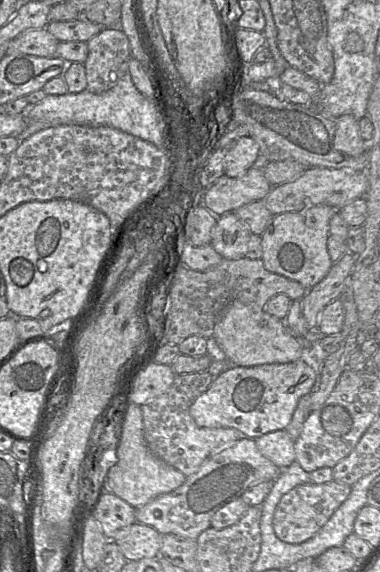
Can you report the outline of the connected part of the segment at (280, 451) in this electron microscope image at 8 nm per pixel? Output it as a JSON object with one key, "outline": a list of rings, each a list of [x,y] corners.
{"outline":[[[286,430],[267,433],[255,442],[260,453],[279,468],[286,468],[296,461],[295,440]]]}

